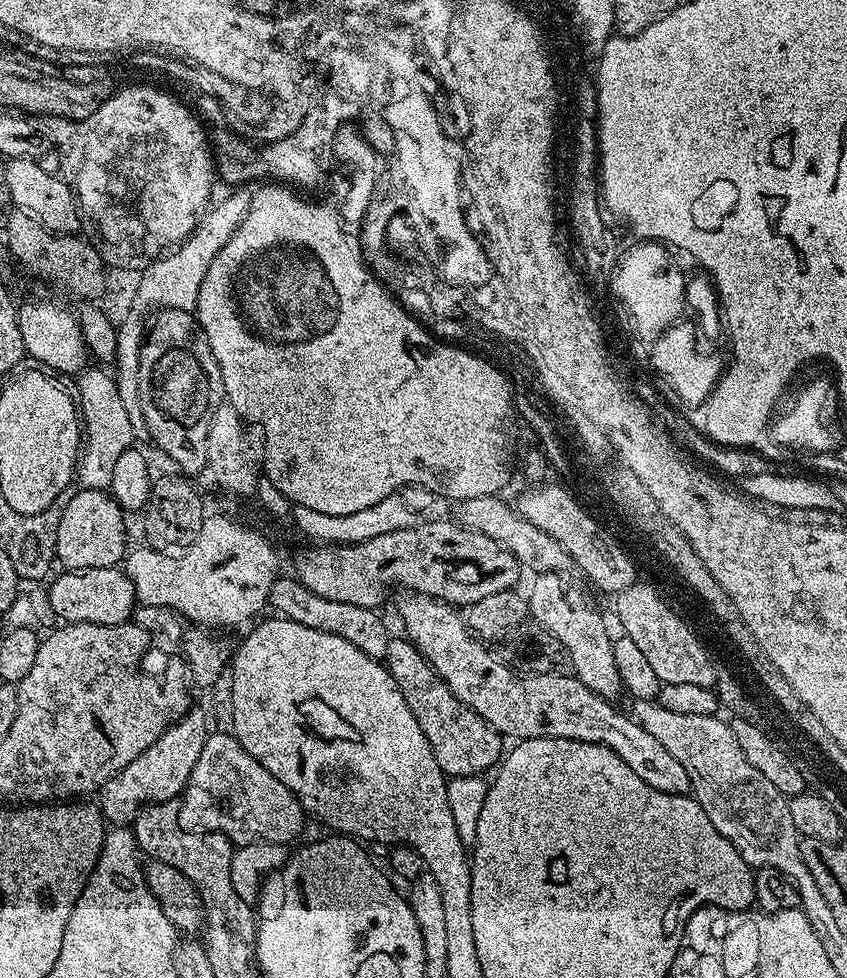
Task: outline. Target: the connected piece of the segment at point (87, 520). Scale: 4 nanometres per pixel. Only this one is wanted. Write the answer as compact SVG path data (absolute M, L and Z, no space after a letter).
M80 494L72 505L64 508L64 521L58 530L57 538L54 540L54 552L60 555L59 571L69 572L70 574L89 573L90 570L97 570L103 567L113 567L117 563L116 559L121 559L124 548L124 524L120 521L121 513L109 501L103 500L100 494Z

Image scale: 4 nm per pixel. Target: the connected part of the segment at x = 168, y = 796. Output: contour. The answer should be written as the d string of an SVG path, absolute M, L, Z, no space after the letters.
M187 730L171 732L166 738L151 744L130 766L118 770L103 786L98 789L98 807L105 821L112 826L128 826L135 821L140 809L147 804L161 804L167 800L175 800L183 793L188 784L190 774L194 770L194 762L198 762L198 754L202 754L204 736L195 736Z

